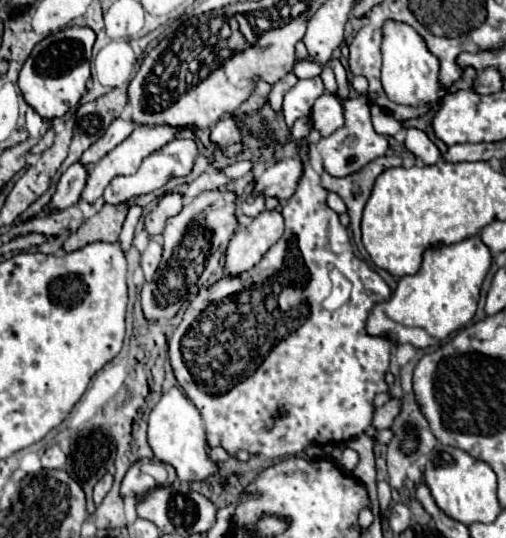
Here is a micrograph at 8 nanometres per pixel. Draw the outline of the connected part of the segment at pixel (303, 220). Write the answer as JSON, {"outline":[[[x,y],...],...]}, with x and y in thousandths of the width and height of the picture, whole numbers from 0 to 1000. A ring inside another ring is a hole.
{"outline":[[[605,273],[589,277],[589,296],[597,299],[597,329],[589,336],[589,348],[581,355],[581,362],[565,374],[565,381],[557,385],[557,400],[565,407],[565,429],[557,437],[557,444],[549,452],[542,452],[526,474],[486,507],[474,511],[443,511],[439,519],[431,519],[419,533],[399,537],[372,567],[372,574],[364,578],[360,600],[348,608],[348,615],[340,619],[340,626],[332,630],[332,660],[336,660],[336,678],[344,690],[344,701],[352,708],[352,716],[364,723],[364,730],[379,742],[379,749],[391,757],[403,790],[407,790],[407,820],[415,831],[439,831],[447,835],[447,842],[455,849],[462,849],[474,835],[486,835],[498,846],[518,846],[518,849],[561,849],[561,846],[585,846],[597,842],[605,835],[605,827],[644,827],[644,823],[684,823],[715,805],[723,805],[727,812],[743,816],[747,797],[735,794],[735,771],[739,771],[739,738],[747,730],[763,730],[767,716],[759,708],[759,693],[767,690],[767,675],[771,675],[771,649],[775,649],[775,634],[771,626],[735,626],[723,615],[723,593],[735,578],[735,571],[743,563],[755,563],[771,552],[771,533],[759,526],[759,519],[735,504],[715,481],[704,481],[692,459],[692,441],[680,418],[672,418],[668,396],[660,396],[648,381],[644,381],[644,362],[648,355],[632,344],[632,325],[617,314],[613,307],[613,288]],[[652,493],[676,493],[676,507],[680,515],[696,526],[696,548],[692,556],[664,578],[644,578],[632,563],[648,552],[652,545],[652,515],[648,515],[648,496]]]}

